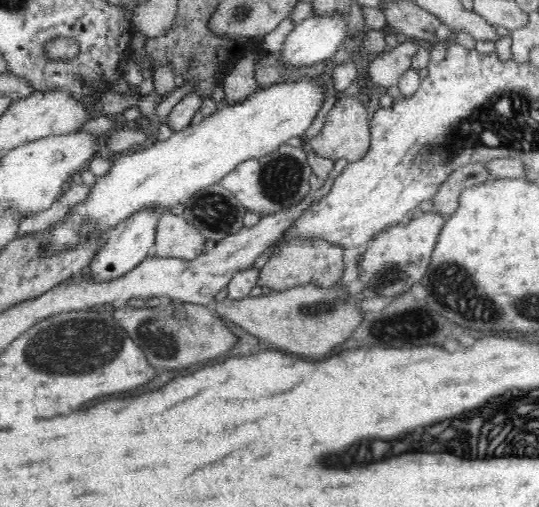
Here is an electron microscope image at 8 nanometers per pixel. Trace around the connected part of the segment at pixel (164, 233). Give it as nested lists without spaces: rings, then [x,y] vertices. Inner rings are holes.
[[[161,213],[152,254],[191,261],[206,251],[206,238],[182,215]]]

